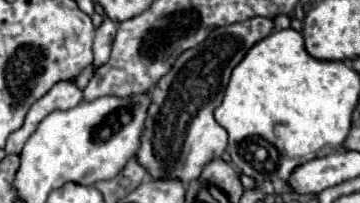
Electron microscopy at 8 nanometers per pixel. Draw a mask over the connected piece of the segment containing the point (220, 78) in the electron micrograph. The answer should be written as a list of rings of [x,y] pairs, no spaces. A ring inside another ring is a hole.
[[[260,16],[216,28],[208,40],[180,54],[170,72],[150,90],[152,104],[136,158],[152,178],[178,178],[190,182],[200,176],[210,160],[224,154],[228,132],[214,120],[214,110],[224,98],[224,88],[228,86],[232,68],[240,64],[248,48],[266,38],[272,30],[274,22]]]

